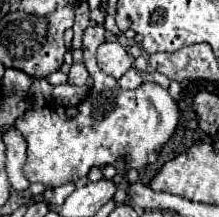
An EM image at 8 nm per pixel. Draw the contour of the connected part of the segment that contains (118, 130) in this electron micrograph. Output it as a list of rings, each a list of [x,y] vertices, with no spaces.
[[[92,22],[84,30],[82,52],[92,86],[86,100],[80,102],[74,118],[68,118],[64,108],[56,104],[48,104],[42,110],[28,110],[16,118],[16,128],[28,142],[28,160],[22,170],[28,182],[42,182],[46,188],[56,188],[70,180],[76,182],[94,166],[102,168],[112,164],[120,172],[142,168],[156,162],[158,152],[174,134],[178,124],[178,106],[170,92],[156,82],[144,82],[136,90],[122,90],[118,82],[96,64],[96,48],[104,40],[104,24]]]

